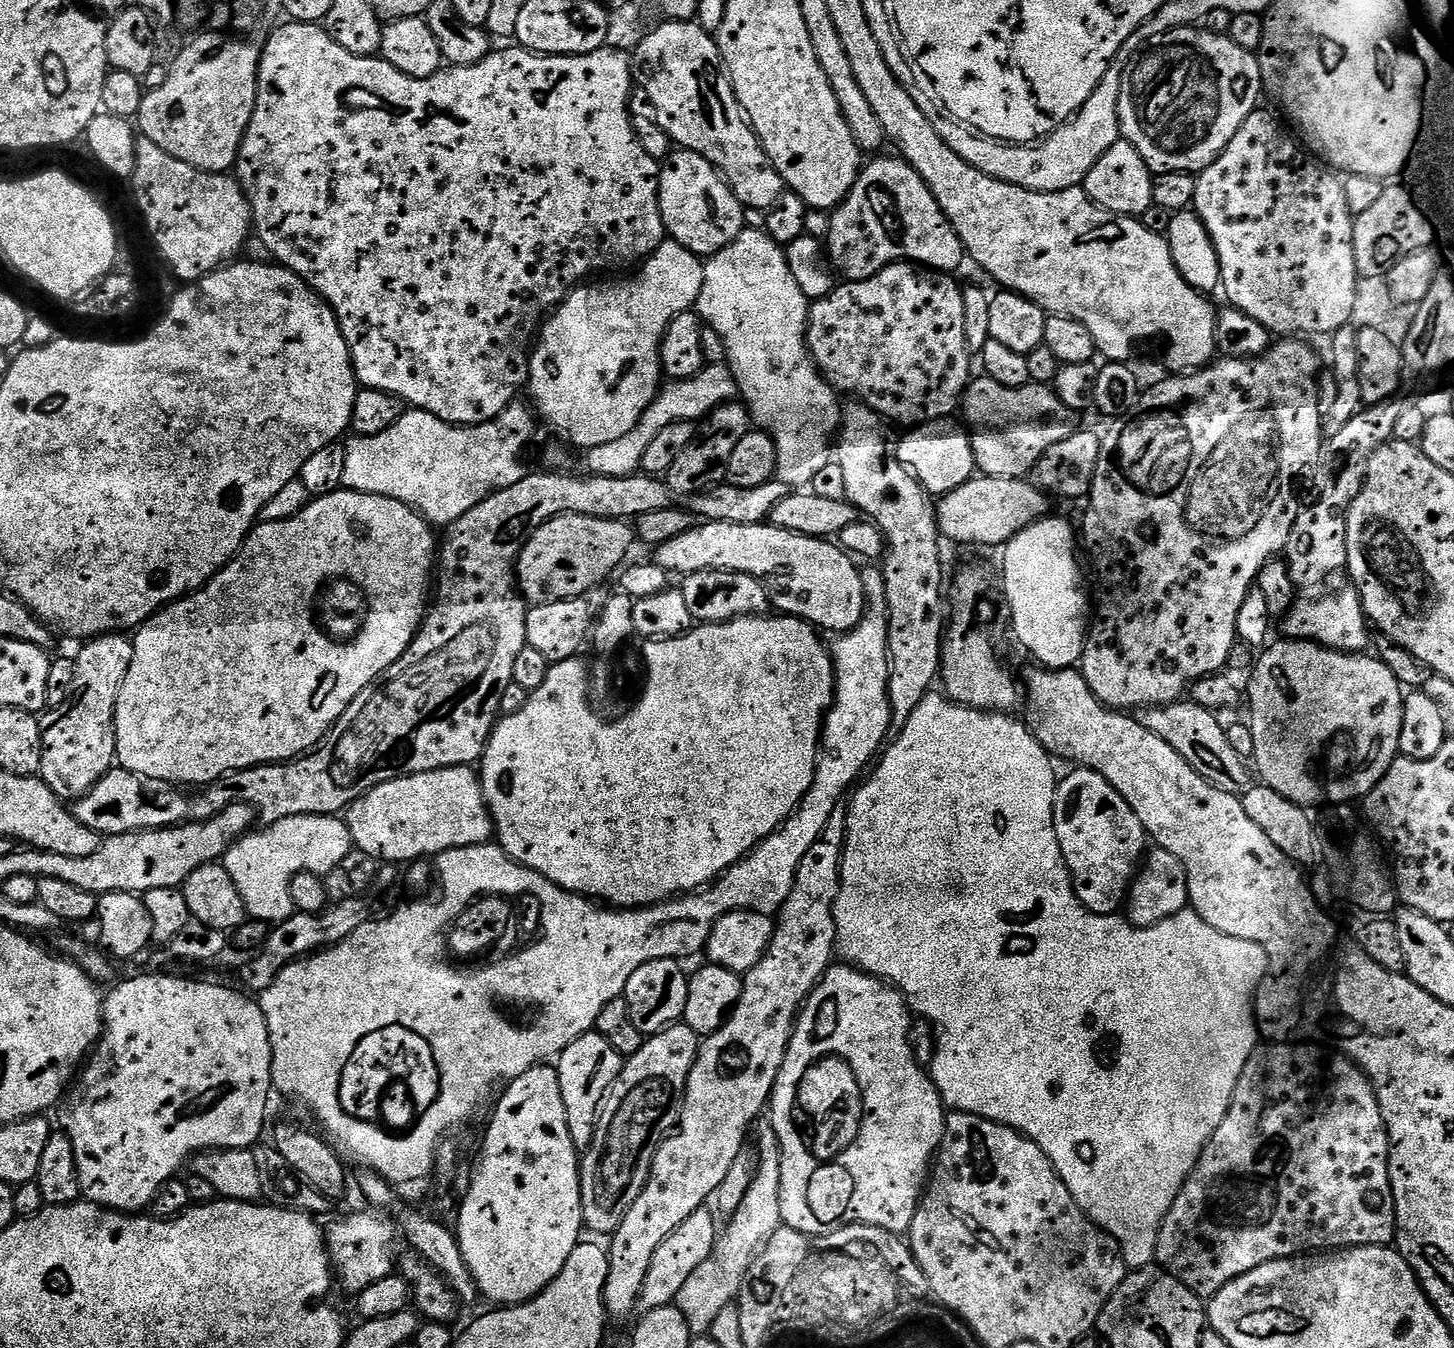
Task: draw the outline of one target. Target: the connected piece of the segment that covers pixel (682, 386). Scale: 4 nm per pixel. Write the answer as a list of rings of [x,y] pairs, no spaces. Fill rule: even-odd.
[[[708,362],[704,369],[685,380],[673,380],[665,383],[650,402],[650,406],[638,418],[638,426],[630,430],[630,434],[622,434],[622,438],[614,442],[606,442],[606,446],[594,446],[587,449],[587,471],[594,476],[622,478],[634,476],[641,471],[642,454],[646,454],[646,446],[666,430],[666,426],[674,426],[678,422],[700,422],[723,404],[733,403],[737,399],[736,379],[727,363]]]

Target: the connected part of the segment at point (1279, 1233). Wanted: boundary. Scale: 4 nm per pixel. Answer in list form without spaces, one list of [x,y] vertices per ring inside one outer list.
[[[1268,1046],[1265,1052],[1257,1051],[1246,1062],[1226,1118],[1222,1118],[1218,1130],[1214,1130],[1214,1134],[1208,1139],[1208,1145],[1202,1150],[1194,1170],[1166,1214],[1156,1239],[1156,1260],[1159,1267],[1181,1280],[1195,1296],[1211,1298],[1230,1281],[1266,1262],[1300,1258],[1305,1254],[1324,1254],[1329,1250],[1362,1248],[1366,1244],[1388,1246],[1395,1239],[1396,1211],[1388,1177],[1388,1131],[1376,1091],[1372,1089],[1368,1077],[1357,1064],[1335,1050],[1325,1050],[1320,1046]]]

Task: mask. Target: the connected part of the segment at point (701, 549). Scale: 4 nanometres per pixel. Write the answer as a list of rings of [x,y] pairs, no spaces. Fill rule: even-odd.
[[[704,522],[699,526],[688,528],[678,538],[659,545],[655,549],[655,563],[670,574],[680,572],[681,577],[695,572],[741,572],[762,578],[764,591],[783,615],[797,616],[821,633],[843,634],[862,622],[866,607],[865,577],[856,569],[857,561],[835,543],[819,536],[803,536],[775,528],[771,522]]]

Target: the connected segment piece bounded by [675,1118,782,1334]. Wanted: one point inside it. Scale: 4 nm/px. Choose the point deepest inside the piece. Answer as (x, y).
(715, 1285)

